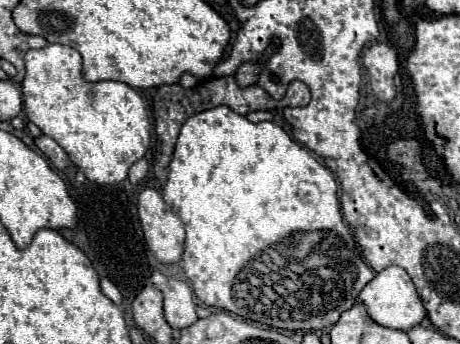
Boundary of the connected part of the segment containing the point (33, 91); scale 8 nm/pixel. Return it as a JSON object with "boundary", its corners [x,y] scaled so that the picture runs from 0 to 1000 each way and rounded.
{"boundary":[[[102,131],[93,142],[67,142],[54,154],[54,195],[59,206],[46,241],[46,265],[59,346],[72,352],[93,392],[115,398],[198,532],[250,538],[276,520],[280,485],[315,453],[328,410],[324,323],[304,270],[263,235],[189,241],[176,218],[176,160],[150,131]]]}

